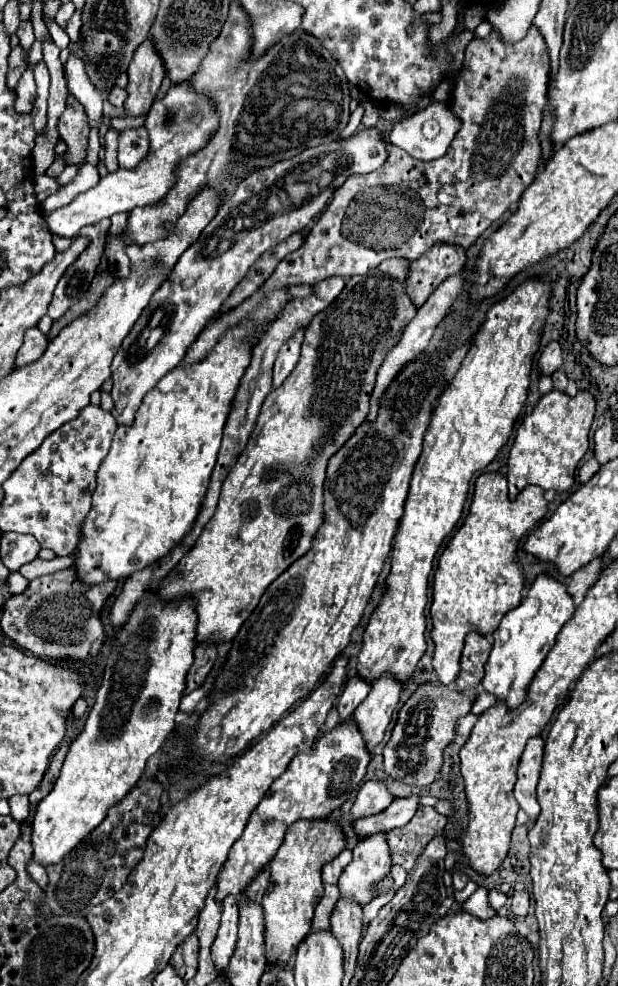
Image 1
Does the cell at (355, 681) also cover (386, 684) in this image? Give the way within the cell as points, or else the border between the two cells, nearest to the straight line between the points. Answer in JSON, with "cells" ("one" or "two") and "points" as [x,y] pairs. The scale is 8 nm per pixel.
{"cells":"two","points":[[352,718],[355,709],[367,698],[367,695],[369,695],[369,693],[371,692],[372,684]]}

